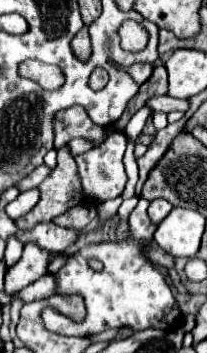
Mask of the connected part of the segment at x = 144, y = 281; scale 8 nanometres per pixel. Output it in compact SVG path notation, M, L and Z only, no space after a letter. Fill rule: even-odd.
M140 199L140 203L134 207L134 211L128 217L128 239L120 241L100 241L82 247L74 255L68 257L66 265L54 273L56 279L56 295L80 295L86 303L86 319L82 323L74 323L68 317L56 313L54 309L44 309L44 325L48 331L68 337L86 337L94 333L102 333L106 329L122 329L130 327L132 331L144 331L144 329L172 329L180 327L182 323L182 311L178 309L174 295L160 273L158 267L154 267L144 249L150 245L152 235L156 231L156 225L148 221L148 201ZM88 257L100 259L104 268L102 271L92 271L88 267Z

